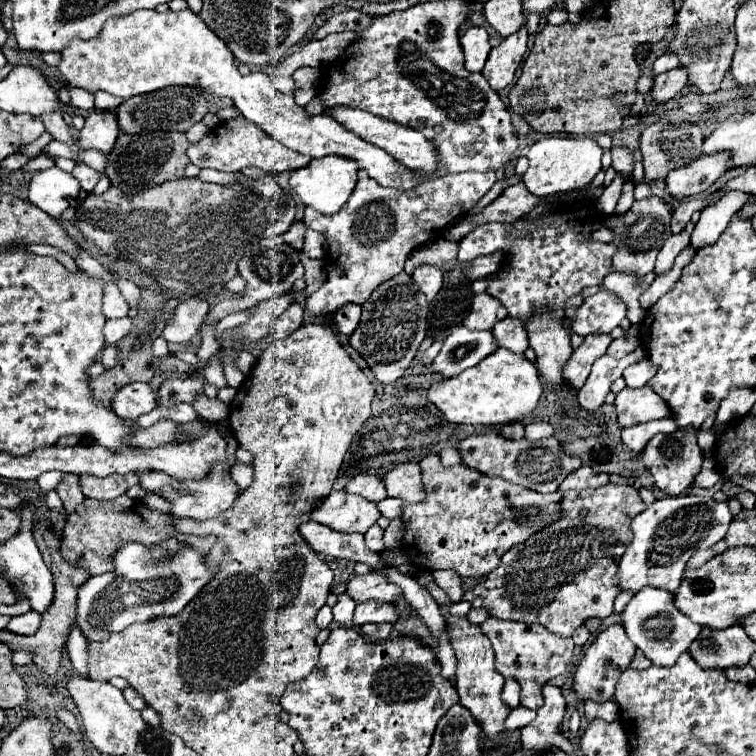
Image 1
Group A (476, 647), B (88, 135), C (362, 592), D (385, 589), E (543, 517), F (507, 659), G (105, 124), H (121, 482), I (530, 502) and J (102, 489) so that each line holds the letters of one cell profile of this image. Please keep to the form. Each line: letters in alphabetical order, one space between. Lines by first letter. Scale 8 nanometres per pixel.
A
B G
C D
E I
F
H J

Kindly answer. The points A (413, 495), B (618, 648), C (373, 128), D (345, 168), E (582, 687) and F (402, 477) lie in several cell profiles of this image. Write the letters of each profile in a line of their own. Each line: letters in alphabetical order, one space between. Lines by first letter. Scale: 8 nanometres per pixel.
A F
B E
C
D

